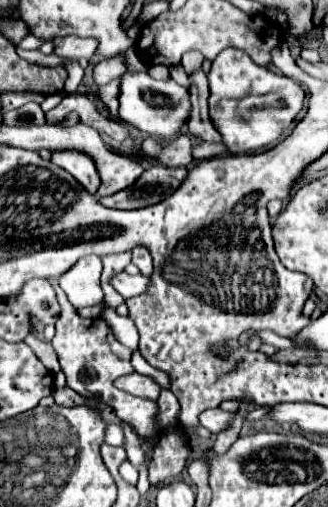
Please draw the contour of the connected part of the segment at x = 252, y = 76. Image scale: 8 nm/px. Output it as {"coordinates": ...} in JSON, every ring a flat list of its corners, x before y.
{"coordinates":[[235,47,223,49,211,63,209,83,209,117,221,133,229,153,259,151,275,143,281,133,295,121,303,107,305,91,289,77,277,77,269,69,253,63,253,59]]}

